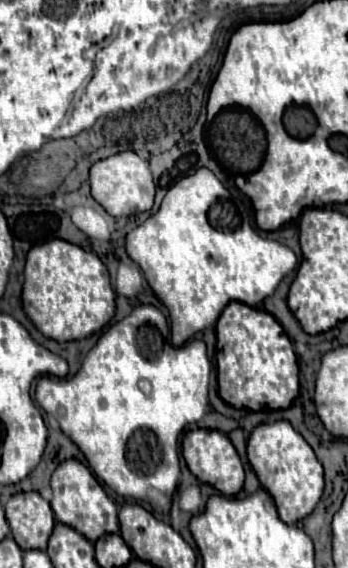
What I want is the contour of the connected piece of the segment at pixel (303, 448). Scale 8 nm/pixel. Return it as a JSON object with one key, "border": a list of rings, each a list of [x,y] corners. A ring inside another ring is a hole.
{"border":[[[278,420],[274,424],[258,424],[248,438],[248,462],[254,468],[260,484],[274,498],[278,514],[286,524],[294,524],[308,516],[318,504],[324,490],[322,464],[290,422]]]}

